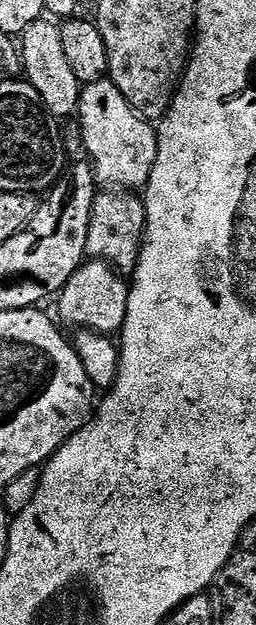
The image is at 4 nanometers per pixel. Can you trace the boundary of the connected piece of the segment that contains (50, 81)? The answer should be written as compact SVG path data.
M47 18L33 22L33 26L29 26L29 30L25 30L18 41L17 52L22 57L22 75L39 103L51 113L52 117L74 117L79 110L81 85L77 78L73 78L73 66L69 66L65 58L59 30L60 25Z

